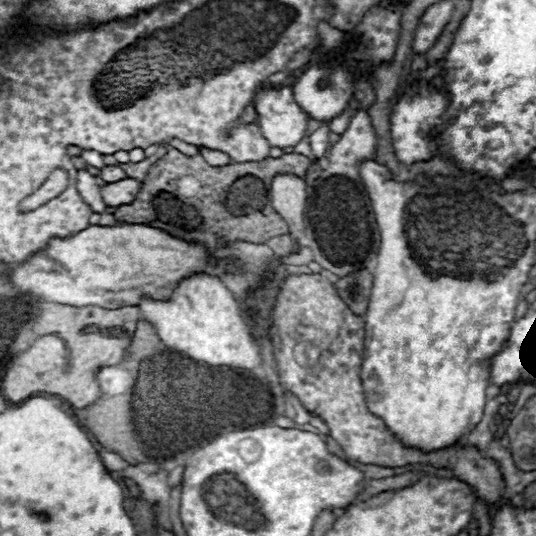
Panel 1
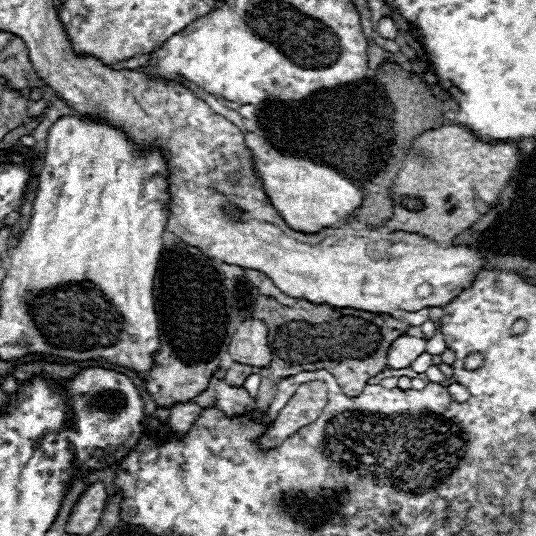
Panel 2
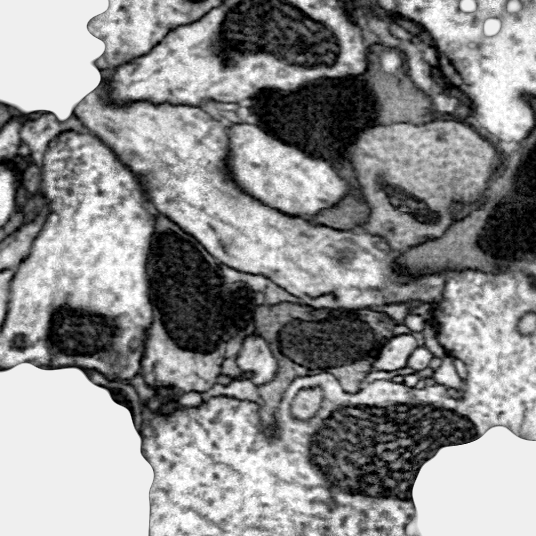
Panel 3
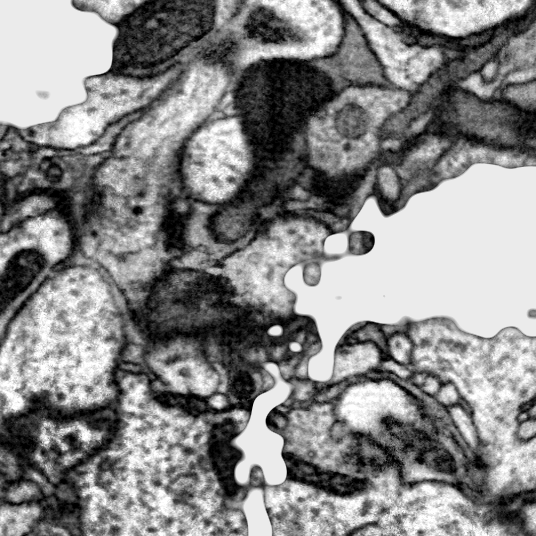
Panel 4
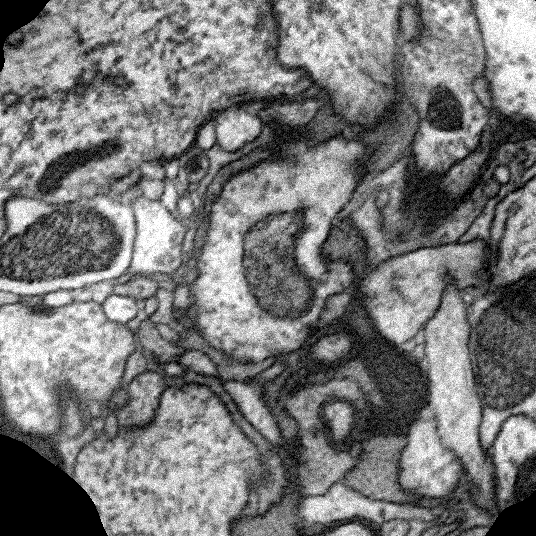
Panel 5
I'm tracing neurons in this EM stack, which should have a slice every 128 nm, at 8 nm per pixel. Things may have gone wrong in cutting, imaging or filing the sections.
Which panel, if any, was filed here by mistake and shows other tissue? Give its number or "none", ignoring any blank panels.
none

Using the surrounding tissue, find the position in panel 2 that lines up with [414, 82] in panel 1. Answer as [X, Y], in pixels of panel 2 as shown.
[119, 452]

